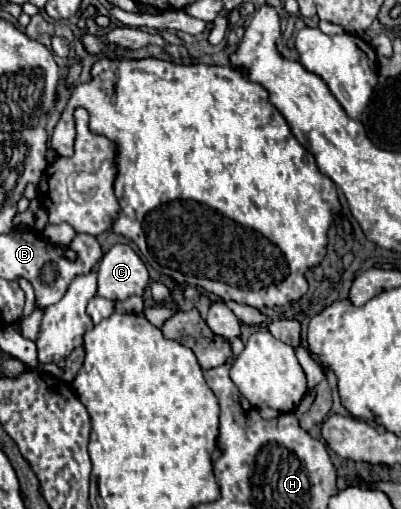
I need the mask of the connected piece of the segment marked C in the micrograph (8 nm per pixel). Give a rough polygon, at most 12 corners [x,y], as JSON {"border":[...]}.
{"border":[[127,244],[99,262],[97,294],[141,296],[149,272]]}

